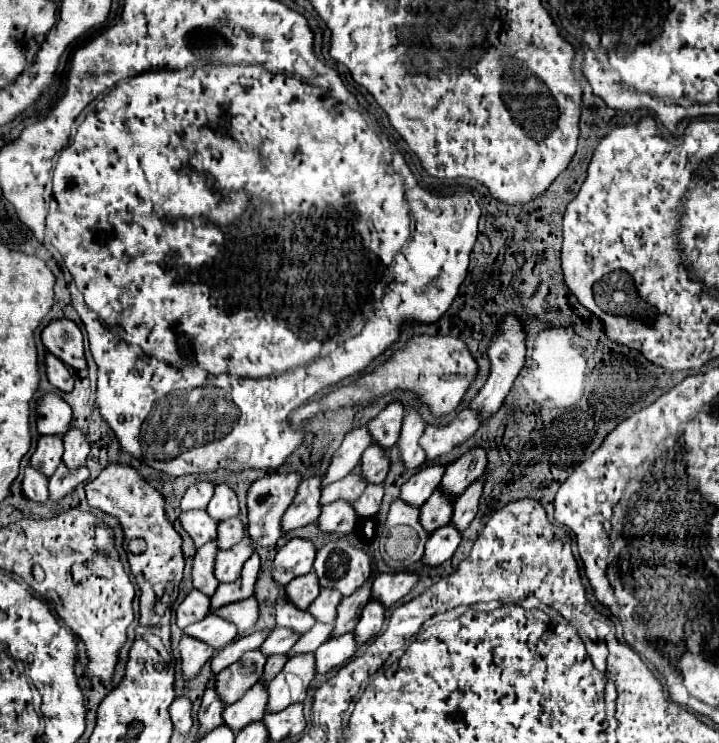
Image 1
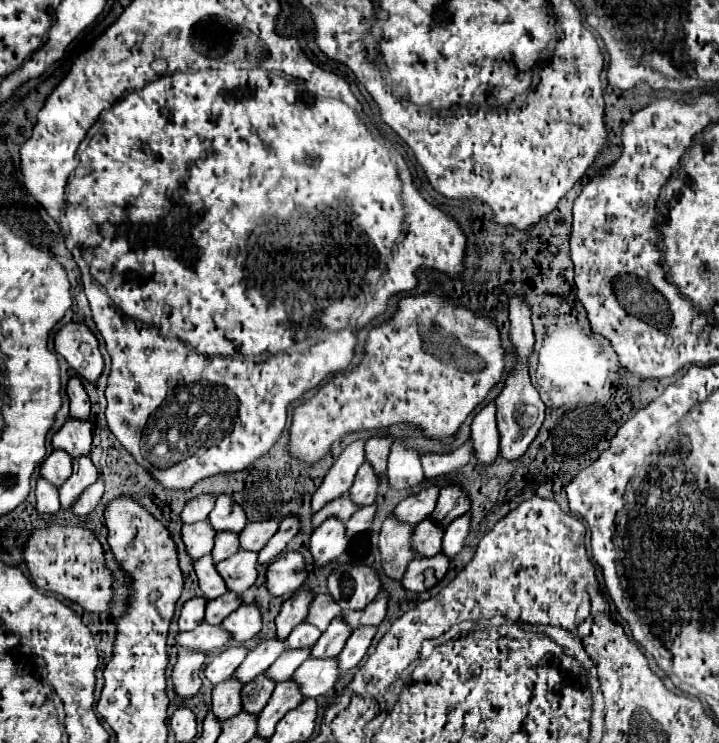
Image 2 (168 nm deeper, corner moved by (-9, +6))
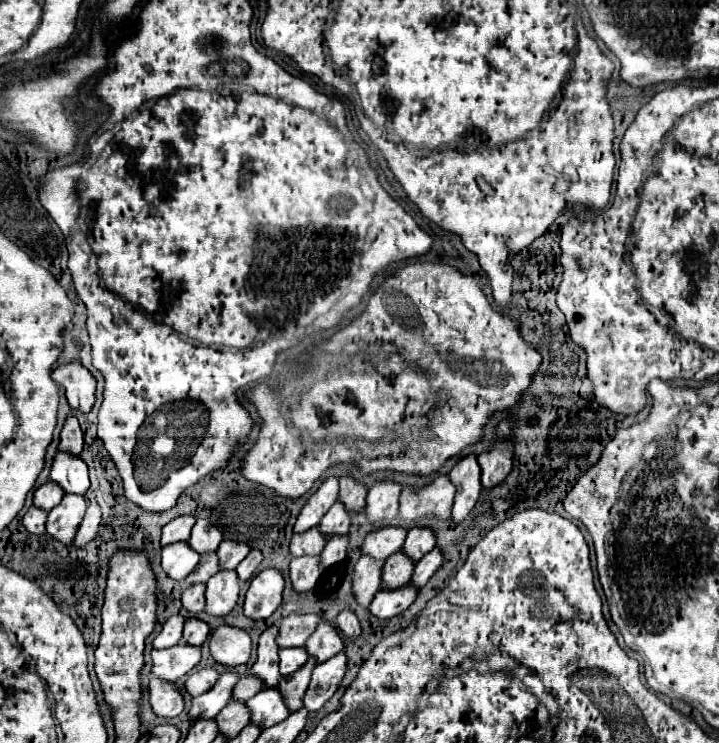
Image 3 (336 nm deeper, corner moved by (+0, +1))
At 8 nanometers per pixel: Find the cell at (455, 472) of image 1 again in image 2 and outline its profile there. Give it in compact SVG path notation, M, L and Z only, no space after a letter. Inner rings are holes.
M450 483L440 489L438 505L432 511L432 519L436 519L440 525L448 525L454 517L464 515L468 509L470 509L470 499L466 491L458 483Z

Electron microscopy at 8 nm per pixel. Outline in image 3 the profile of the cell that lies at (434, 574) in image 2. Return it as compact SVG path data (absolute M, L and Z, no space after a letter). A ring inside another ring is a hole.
M411 584L403 586L403 590L395 590L395 594L387 594L387 590L381 590L369 604L369 612L379 620L391 620L399 616L403 610L407 610L413 604L415 596L417 590Z

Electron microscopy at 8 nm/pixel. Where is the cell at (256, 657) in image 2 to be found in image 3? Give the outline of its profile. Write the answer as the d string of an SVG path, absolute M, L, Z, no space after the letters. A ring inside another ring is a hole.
M231 670L223 672L221 678L217 680L217 684L207 694L191 700L189 720L197 722L197 720L211 720L211 718L215 718L227 706L227 702L231 698L231 690L233 690L237 680L239 680L239 676L235 672L231 672Z

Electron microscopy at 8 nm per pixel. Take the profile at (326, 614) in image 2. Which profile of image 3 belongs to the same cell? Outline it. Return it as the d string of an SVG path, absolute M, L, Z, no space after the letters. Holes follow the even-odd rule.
M291 614L281 620L279 624L279 634L277 634L277 646L279 648L299 648L303 642L311 636L311 630L319 624L319 618L307 616L297 616Z

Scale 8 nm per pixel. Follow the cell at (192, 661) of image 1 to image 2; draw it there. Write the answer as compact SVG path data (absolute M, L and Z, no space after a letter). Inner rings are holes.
M188 647L178 649L178 663L174 665L174 671L172 671L172 685L176 687L174 691L180 697L190 697L198 693L202 685L200 669L204 661L206 661L206 653L198 649L188 649Z

